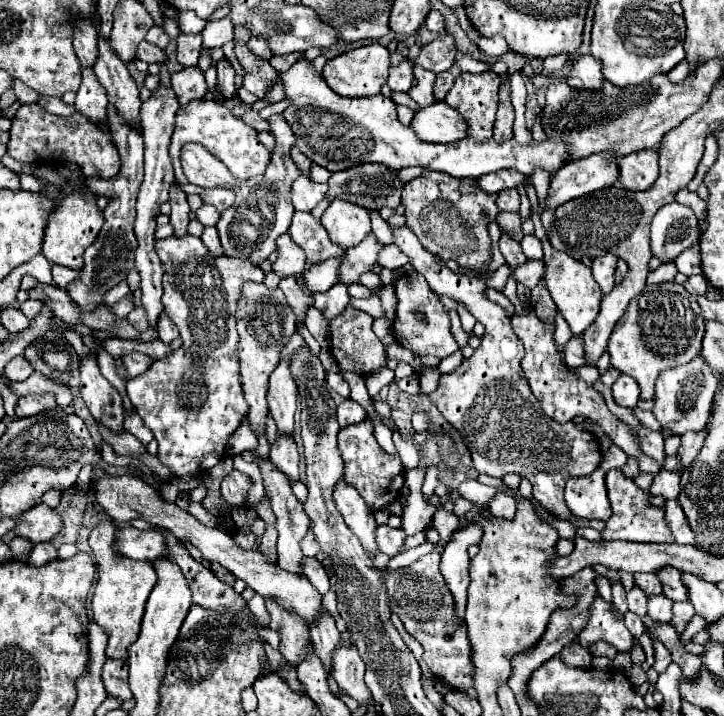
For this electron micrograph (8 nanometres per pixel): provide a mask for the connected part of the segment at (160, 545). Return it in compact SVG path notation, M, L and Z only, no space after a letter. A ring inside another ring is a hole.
M127 526L117 532L115 550L135 560L153 562L153 558L169 558L169 554L165 554L165 536L161 532L157 530L141 532L135 530L133 526Z

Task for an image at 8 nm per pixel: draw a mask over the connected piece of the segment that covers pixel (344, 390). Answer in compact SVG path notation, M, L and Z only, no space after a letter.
M327 374L327 386L331 388L331 390L335 390L337 394L341 394L343 398L349 398L349 384L343 380L343 376L341 374Z

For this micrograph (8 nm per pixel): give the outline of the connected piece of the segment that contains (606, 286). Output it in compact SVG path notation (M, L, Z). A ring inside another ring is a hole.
M605 254L605 256L599 256L593 260L593 276L597 280L597 284L601 286L603 294L609 294L609 290L615 286L613 282L613 274L615 274L615 268L617 268L617 256L615 254Z

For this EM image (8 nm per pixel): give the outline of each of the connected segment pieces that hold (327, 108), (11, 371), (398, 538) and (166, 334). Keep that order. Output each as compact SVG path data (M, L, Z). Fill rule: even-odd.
M305 58L295 62L287 72L283 72L279 76L283 78L285 96L291 98L291 106L283 112L283 116L287 118L287 122L291 124L291 128L297 136L297 148L311 162L327 168L329 172L339 172L349 166L359 166L361 162L379 162L383 166L389 166L391 170L401 170L405 166L421 166L421 168L445 172L445 174L457 176L457 178L479 178L483 174L497 172L503 168L517 170L525 176L531 176L535 170L547 170L549 174L553 174L563 164L567 164L569 146L565 146L565 142L553 142L553 140L531 142L529 146L517 144L515 138L511 142L501 142L501 144L495 142L493 138L485 140L485 142L477 142L475 138L465 138L465 140L457 140L457 142L449 142L449 144L421 142L417 138L417 134L413 134L413 128L409 124L399 122L397 106L387 96L377 94L377 96L369 96L369 98L341 98L339 94L333 94L333 90L329 90L325 80L315 72L313 64Z
M17 356L5 366L5 376L9 380L25 380L31 374L33 374L33 368L31 368L31 364L29 364L29 360L25 356Z
M383 524L383 526L377 526L375 538L377 538L379 552L383 552L387 556L395 556L399 552L399 546L405 540L405 534L403 534L403 530L393 530L387 524Z
M161 312L161 318L157 320L157 334L159 334L159 340L165 344L169 344L171 340L175 340L179 336L177 326L169 320L169 316L165 312Z

